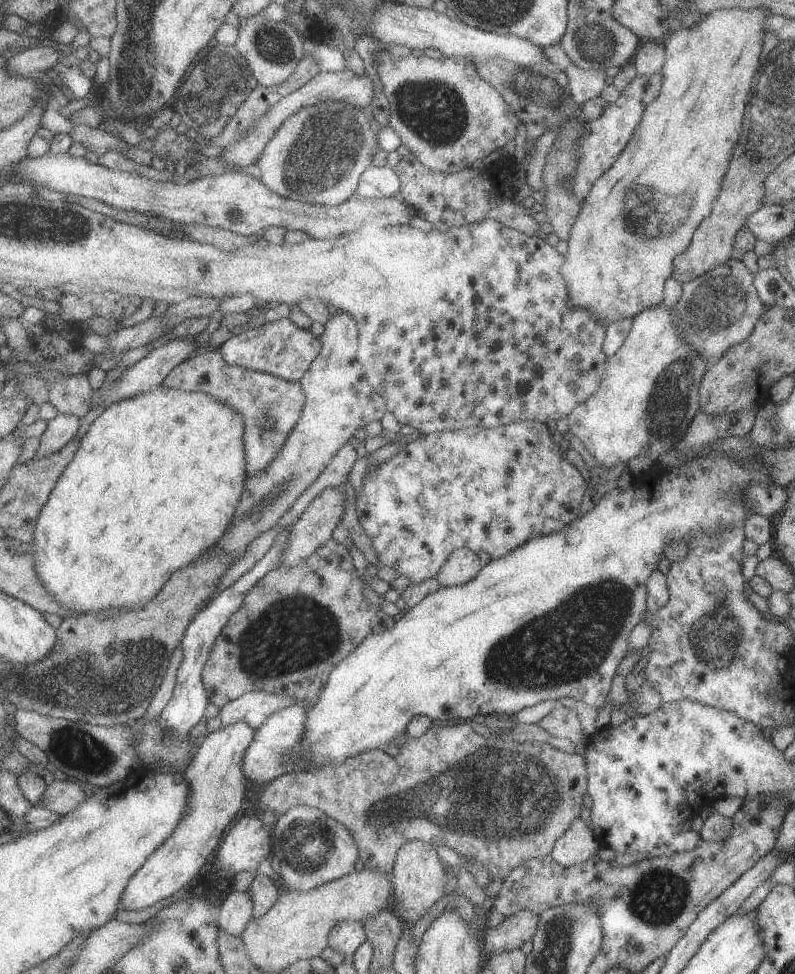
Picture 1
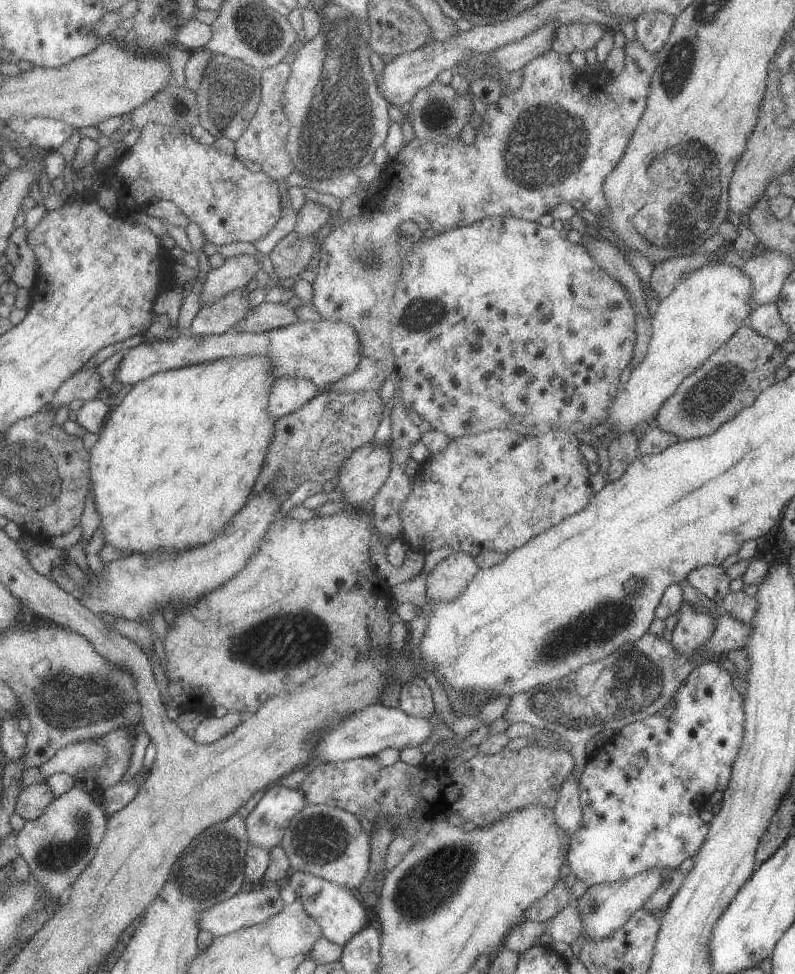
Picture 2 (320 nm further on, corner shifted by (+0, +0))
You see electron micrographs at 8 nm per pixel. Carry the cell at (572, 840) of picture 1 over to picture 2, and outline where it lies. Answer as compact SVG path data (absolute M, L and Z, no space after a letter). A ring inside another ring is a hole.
M571 773L561 782L556 803L552 806L556 825L568 834L566 839L566 856L567 852L569 852L568 840L576 831L576 828L581 827L582 812L578 799L579 793L578 780Z

